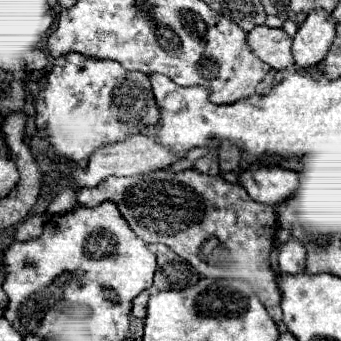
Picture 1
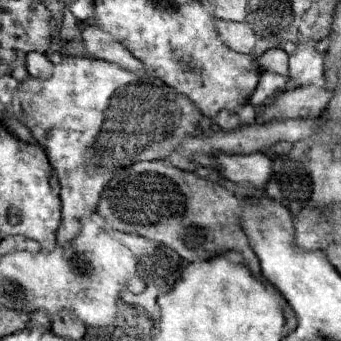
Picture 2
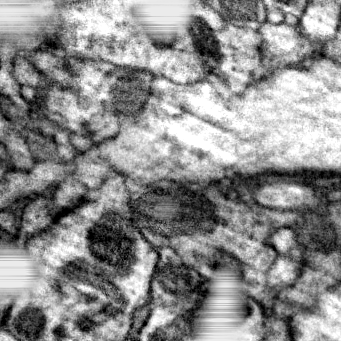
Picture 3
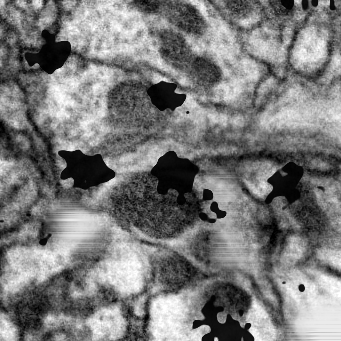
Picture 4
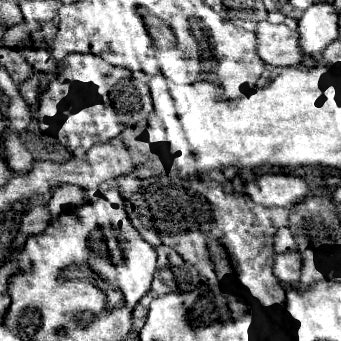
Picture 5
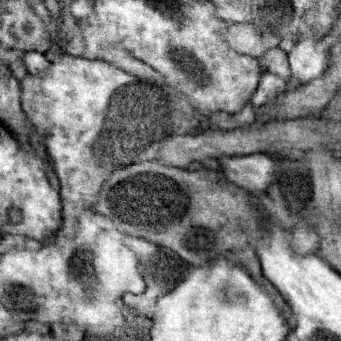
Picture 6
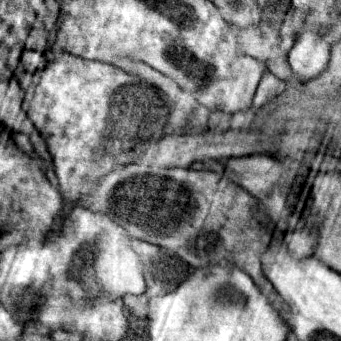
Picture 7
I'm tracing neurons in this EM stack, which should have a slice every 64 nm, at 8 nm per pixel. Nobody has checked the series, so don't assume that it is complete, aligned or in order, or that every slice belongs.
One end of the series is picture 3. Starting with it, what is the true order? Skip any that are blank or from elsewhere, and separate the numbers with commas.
3, 5, 1, 4, 7, 6, 2

